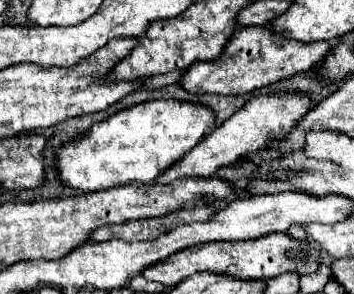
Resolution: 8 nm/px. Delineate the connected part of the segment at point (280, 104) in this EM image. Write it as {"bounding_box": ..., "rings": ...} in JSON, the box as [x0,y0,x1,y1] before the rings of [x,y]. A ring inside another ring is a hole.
{"bounding_box":[157,92,309,184],"rings":[[[273,92],[267,96],[253,96],[239,112],[235,112],[229,120],[225,120],[219,128],[215,128],[207,138],[203,138],[183,160],[175,162],[171,168],[167,168],[157,182],[159,184],[171,184],[173,180],[185,178],[185,176],[201,176],[211,178],[217,168],[237,162],[239,158],[253,154],[267,146],[271,140],[279,140],[291,130],[295,130],[297,122],[309,112],[309,98],[299,96],[297,92]]]}

